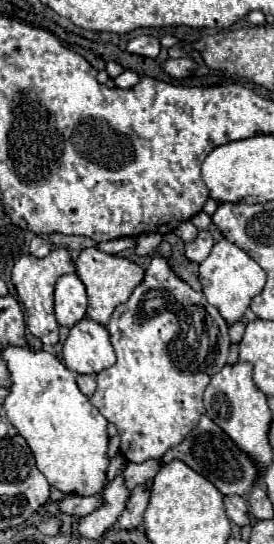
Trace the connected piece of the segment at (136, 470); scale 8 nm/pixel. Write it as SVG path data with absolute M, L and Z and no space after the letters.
M145 461L145 463L127 463L123 475L125 475L125 487L131 491L137 485L143 485L147 479L153 479L157 471L163 467L161 461Z

